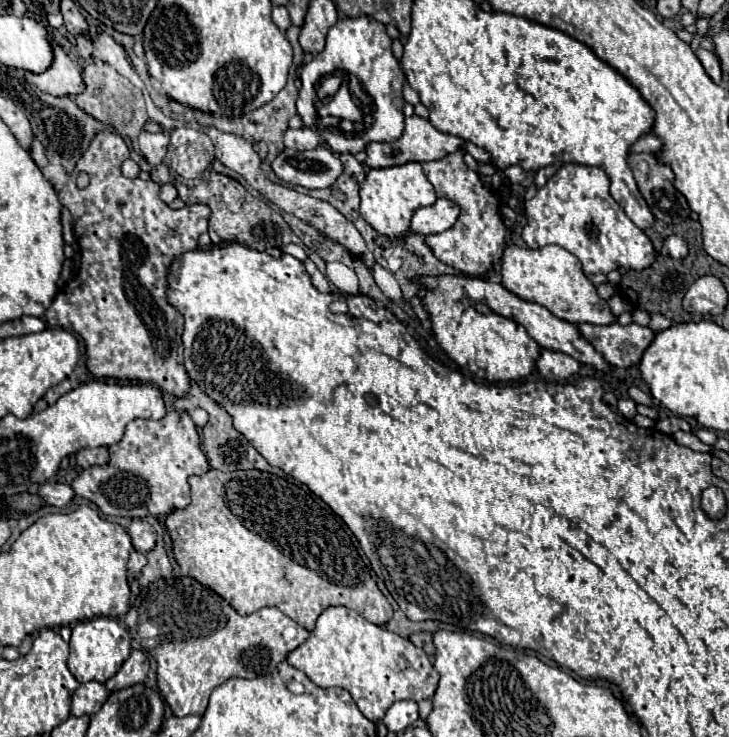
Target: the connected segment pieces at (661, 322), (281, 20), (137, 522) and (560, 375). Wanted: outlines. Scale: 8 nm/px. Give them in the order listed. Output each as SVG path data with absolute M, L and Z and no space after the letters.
M652 313L648 326L655 333L657 333L658 331L667 329L668 327L670 327L670 325L672 325L672 322L669 319L667 319L666 317L664 317L664 315L662 315L660 313Z
M272 7L272 21L278 25L280 31L286 31L290 27L290 17L286 7Z
M134 519L132 525L128 527L128 535L132 539L132 545L136 551L148 553L154 545L156 545L156 531L150 523L142 521L142 519Z
M542 349L540 357L536 359L536 369L548 381L566 381L568 377L578 373L580 363L566 353Z

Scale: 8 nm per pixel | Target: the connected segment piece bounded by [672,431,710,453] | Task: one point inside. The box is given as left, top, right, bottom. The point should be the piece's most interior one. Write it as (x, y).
(682, 438)

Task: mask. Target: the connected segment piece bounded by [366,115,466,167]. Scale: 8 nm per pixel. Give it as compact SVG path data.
M412 115L412 117L406 117L406 129L400 139L392 141L392 143L370 143L366 147L366 153L368 153L366 165L368 167L392 167L392 165L408 163L408 161L420 161L420 163L436 161L436 159L442 159L442 157L462 149L464 145L466 145L466 141L462 137L440 133L438 129L432 127L432 123L428 119Z

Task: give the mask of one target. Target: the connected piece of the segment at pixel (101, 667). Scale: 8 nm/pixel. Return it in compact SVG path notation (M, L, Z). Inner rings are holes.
M98 617L92 621L80 621L72 629L68 669L80 683L86 683L86 681L106 683L122 667L128 655L130 655L130 635L128 635L128 629L122 627L116 619Z

